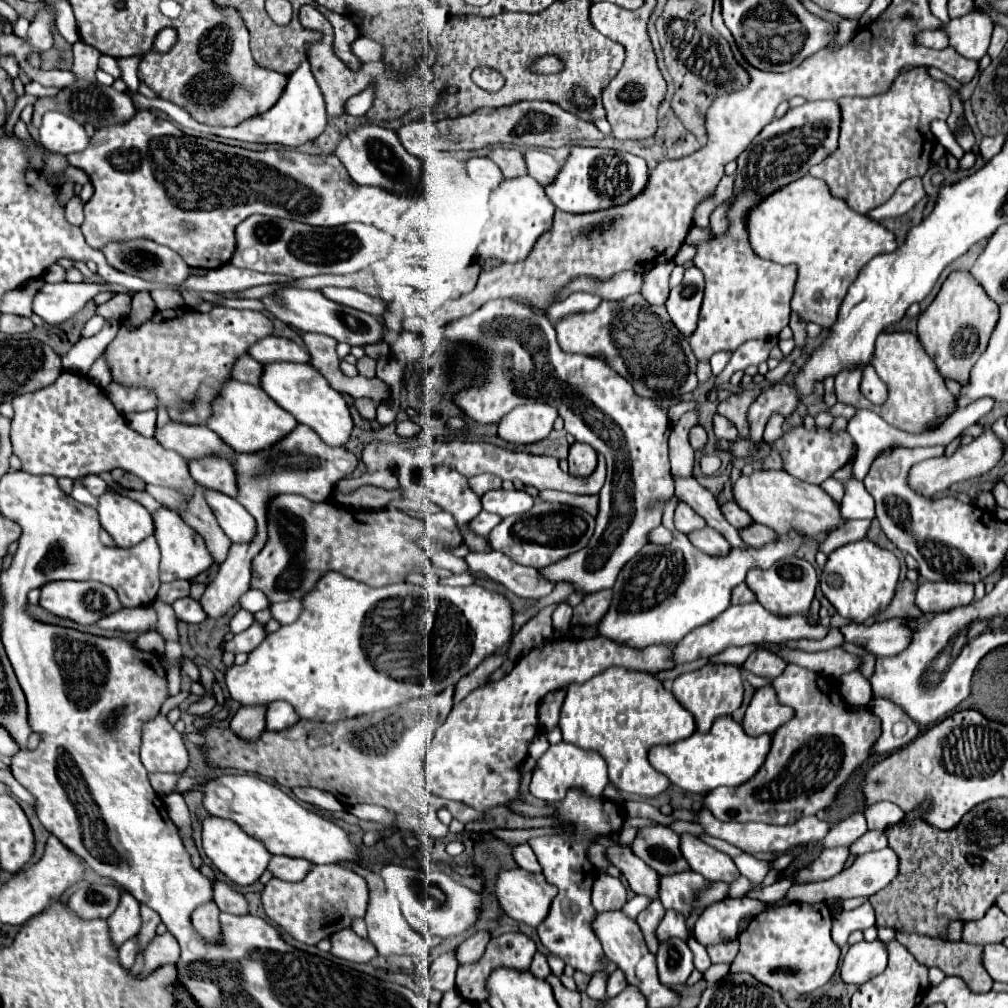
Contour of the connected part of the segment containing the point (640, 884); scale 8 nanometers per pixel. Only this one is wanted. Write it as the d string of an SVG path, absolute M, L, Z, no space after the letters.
M607 848L607 856L611 864L623 872L635 894L659 900L659 874L655 874L655 870L639 860L629 848Z

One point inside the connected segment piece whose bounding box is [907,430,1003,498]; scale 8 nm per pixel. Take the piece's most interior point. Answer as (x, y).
(928, 477)

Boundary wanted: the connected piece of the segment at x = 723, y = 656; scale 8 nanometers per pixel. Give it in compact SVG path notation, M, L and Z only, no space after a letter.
M749 644L749 646L741 646L741 648L729 648L729 650L723 650L721 654L713 656L711 662L723 662L723 664L733 664L733 666L743 666L743 662L747 660L747 656L751 652L755 652L757 648L761 648L761 646Z

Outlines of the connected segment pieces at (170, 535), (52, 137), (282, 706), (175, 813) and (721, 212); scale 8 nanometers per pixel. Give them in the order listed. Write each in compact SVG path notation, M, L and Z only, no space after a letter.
M169 508L155 510L153 522L155 522L155 538L161 548L161 566L159 566L161 582L173 582L177 578L191 580L213 564L211 552L207 550L207 544L203 542L203 538L199 538L197 532L191 530L191 526L187 526L175 510L169 510Z
M47 112L39 128L39 142L45 150L67 156L85 150L89 146L89 136L75 118L59 112Z
M271 702L267 706L265 722L267 722L267 730L271 730L271 732L291 728L297 720L299 720L299 716L295 714L295 710L289 702Z
M171 792L167 794L165 798L165 804L167 804L167 810L169 810L169 816L171 820L177 824L177 828L181 830L181 838L183 838L183 844L185 848L189 850L191 858L193 858L193 864L199 868L201 866L201 858L199 858L199 852L193 844L193 838L191 838L191 820L189 820L189 810L187 810L187 804L183 800L183 796L179 792Z
M733 196L726 200L721 206L718 206L713 214L710 216L709 227L713 234L724 234L729 227L729 220L727 220L727 210L729 209L729 204L731 204Z

